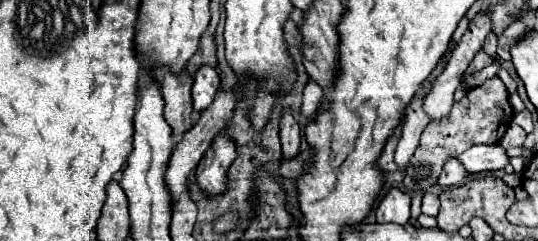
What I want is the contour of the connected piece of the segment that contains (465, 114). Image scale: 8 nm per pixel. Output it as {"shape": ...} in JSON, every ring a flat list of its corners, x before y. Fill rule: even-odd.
{"shape":[[491,78,485,84,475,86,473,92,467,92,461,102,453,104,449,116,431,122,429,128,423,130,421,142,415,150,415,156,403,180,405,188,409,192,425,192,427,188,435,186,447,158,459,156,473,144,497,144,503,138,505,130,509,128,511,118,513,118,513,108,509,104,509,94,499,78]]}

